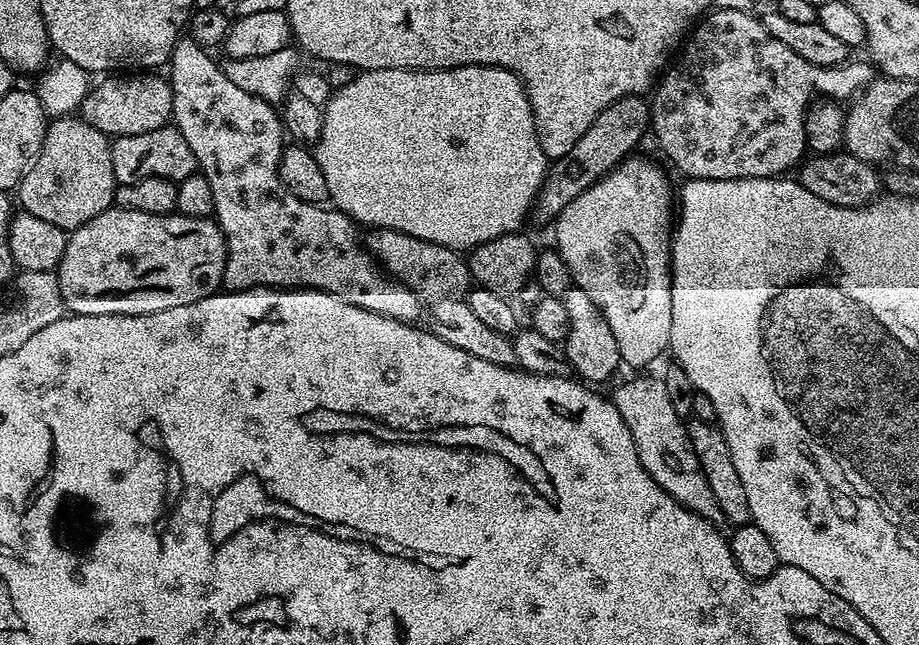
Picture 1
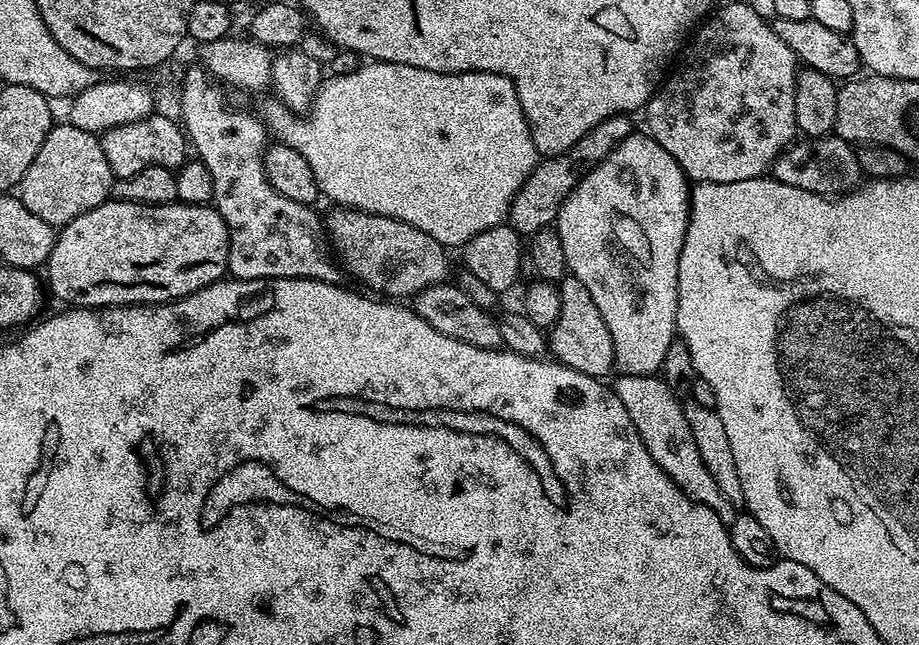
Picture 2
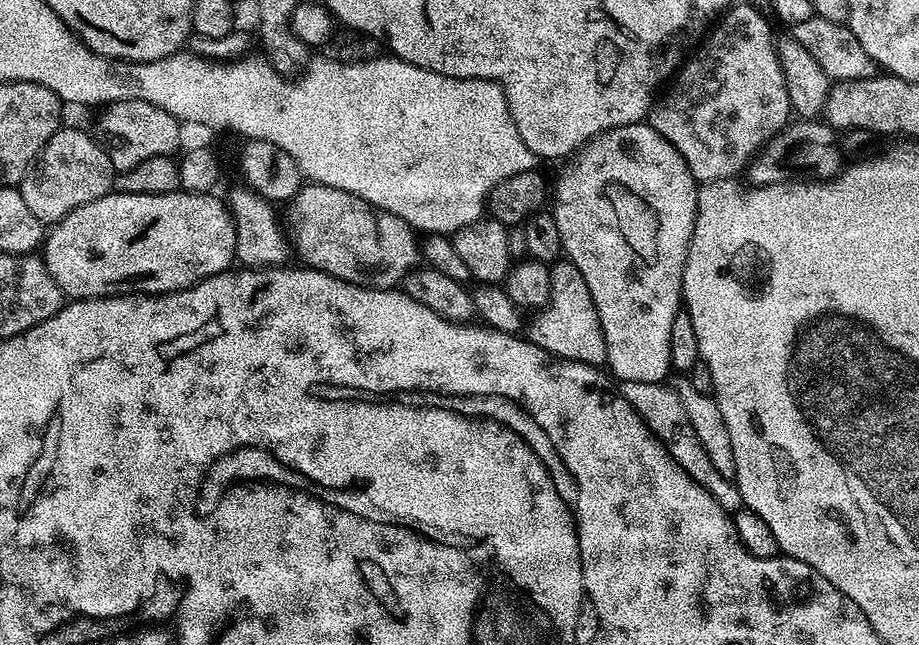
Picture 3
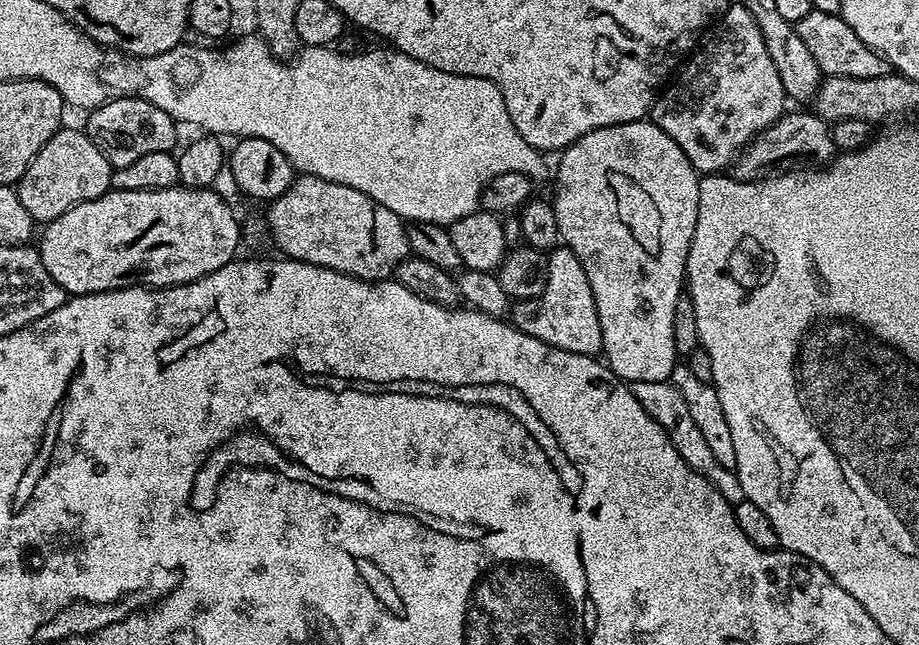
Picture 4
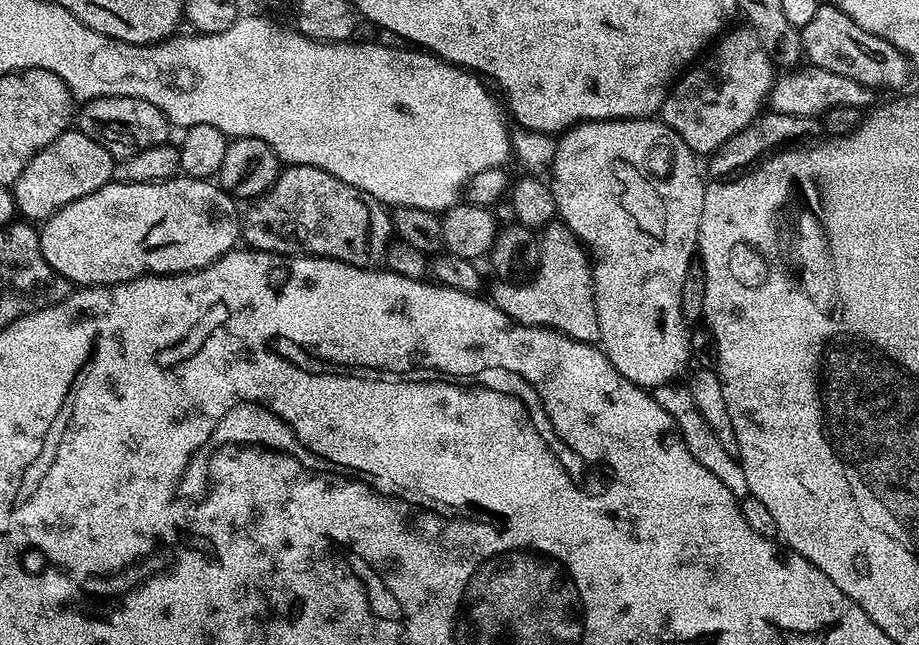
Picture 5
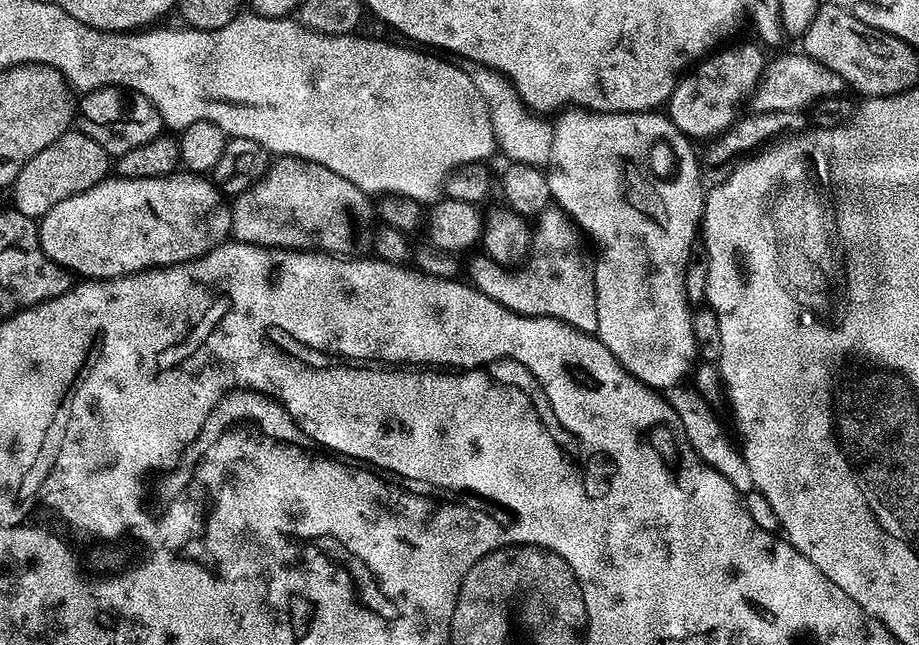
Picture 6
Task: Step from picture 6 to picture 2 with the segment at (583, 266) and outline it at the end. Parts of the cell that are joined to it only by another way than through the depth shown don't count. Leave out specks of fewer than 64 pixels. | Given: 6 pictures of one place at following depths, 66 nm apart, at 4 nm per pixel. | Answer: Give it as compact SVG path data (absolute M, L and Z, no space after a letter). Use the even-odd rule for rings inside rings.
M571 274L559 281L558 287L562 314L558 314L558 322L550 329L551 355L559 363L587 376L607 377L607 372L613 371L616 362L614 342L610 338L610 330L606 330L606 322L602 322L602 314L598 314L598 306L594 306L594 298L590 298L586 286L582 286L582 282Z

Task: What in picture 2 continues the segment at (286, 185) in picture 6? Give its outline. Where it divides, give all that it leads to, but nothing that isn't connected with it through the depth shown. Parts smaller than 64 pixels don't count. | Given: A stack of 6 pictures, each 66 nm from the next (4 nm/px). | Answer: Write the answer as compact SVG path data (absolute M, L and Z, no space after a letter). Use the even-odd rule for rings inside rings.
M339 206L331 209L333 212L326 216L326 232L330 237L330 248L338 261L339 267L348 272L369 293L379 294L384 298L413 298L426 287L445 283L448 276L449 249L438 243L430 234L418 230L401 220L389 216L375 216L369 212L360 212L357 208L342 208Z

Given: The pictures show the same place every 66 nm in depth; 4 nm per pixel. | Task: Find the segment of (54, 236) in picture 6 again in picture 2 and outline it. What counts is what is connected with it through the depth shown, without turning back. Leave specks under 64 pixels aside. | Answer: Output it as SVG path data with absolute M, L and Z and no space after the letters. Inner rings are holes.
M109 198L59 229L46 270L47 291L51 295L53 292L64 306L111 308L125 304L167 304L225 279L228 227L215 207L207 204L139 204Z

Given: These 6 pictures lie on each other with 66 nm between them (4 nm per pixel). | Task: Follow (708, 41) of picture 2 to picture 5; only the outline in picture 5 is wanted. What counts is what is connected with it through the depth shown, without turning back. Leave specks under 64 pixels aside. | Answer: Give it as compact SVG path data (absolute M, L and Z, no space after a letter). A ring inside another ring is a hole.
M741 26L733 32L725 31L711 45L707 55L693 63L673 83L659 110L659 119L670 126L670 130L674 130L692 152L717 152L722 142L734 138L734 134L750 126L750 122L765 111L772 95L772 71L772 59L766 54L762 42L758 42L755 30Z

